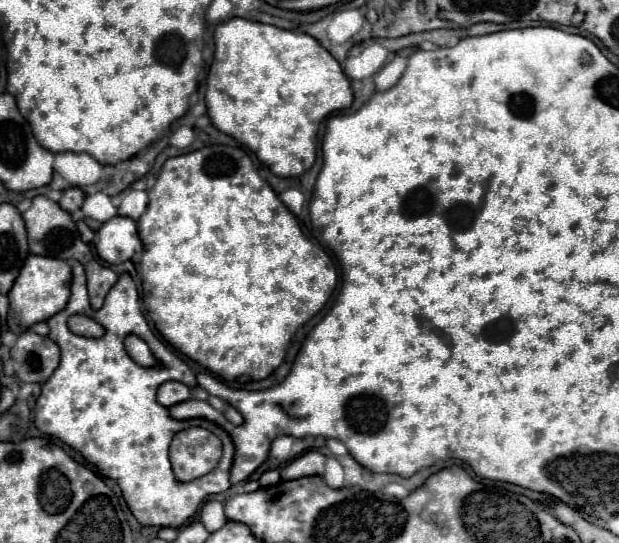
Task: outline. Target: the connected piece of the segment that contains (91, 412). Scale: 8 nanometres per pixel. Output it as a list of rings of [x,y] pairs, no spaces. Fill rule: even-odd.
[[[78,261],[70,263],[74,273],[72,297],[60,313],[48,319],[48,337],[52,337],[52,341],[58,343],[62,351],[62,365],[58,365],[52,377],[42,385],[42,393],[34,407],[34,425],[38,427],[38,431],[58,437],[74,451],[82,453],[82,457],[96,467],[98,475],[114,479],[120,485],[132,515],[142,525],[180,527],[198,511],[198,507],[208,495],[216,495],[230,489],[228,475],[234,461],[234,443],[224,429],[220,429],[218,425],[208,425],[208,421],[202,419],[200,425],[216,433],[224,447],[218,469],[212,469],[202,479],[194,479],[188,483],[182,483],[174,477],[168,459],[170,441],[178,431],[182,431],[184,427],[192,427],[196,423],[172,419],[166,407],[156,401],[156,391],[166,381],[180,381],[188,387],[196,387],[196,375],[166,345],[152,347],[158,365],[142,367],[134,363],[124,349],[126,335],[134,333],[146,343],[160,341],[150,331],[140,311],[138,289],[132,277],[128,273],[122,273],[112,291],[108,293],[108,297],[104,299],[102,309],[94,311],[88,303],[84,267],[80,267]],[[74,313],[92,317],[96,323],[100,323],[104,327],[104,337],[86,339],[70,333],[66,329],[66,319]],[[196,483],[202,485],[196,489]]]

